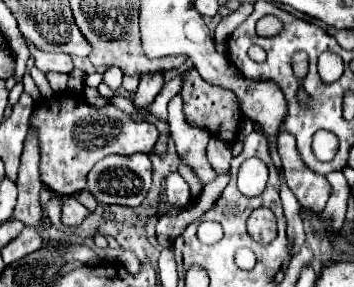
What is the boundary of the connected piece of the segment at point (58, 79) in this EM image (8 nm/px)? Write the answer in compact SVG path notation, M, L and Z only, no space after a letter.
M50 72L47 73L46 76L55 93L59 93L67 89L67 74Z

